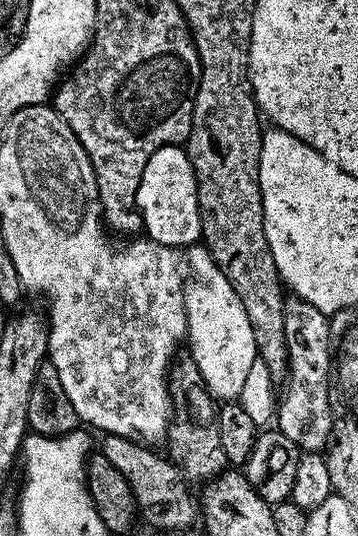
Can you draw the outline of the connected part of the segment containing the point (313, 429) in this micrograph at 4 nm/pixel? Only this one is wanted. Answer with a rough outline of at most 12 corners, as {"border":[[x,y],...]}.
{"border":[[292,296],[278,429],[301,451],[332,440],[332,324]]}

